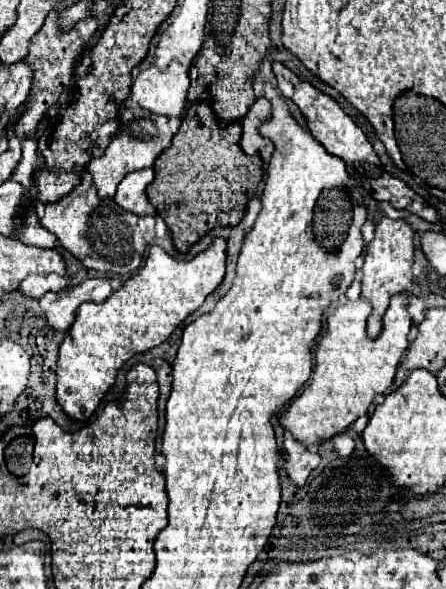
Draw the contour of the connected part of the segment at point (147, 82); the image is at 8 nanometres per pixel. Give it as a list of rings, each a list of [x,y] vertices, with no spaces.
[[[171,61],[165,71],[151,65],[149,69],[137,73],[125,105],[141,105],[157,115],[181,117],[187,105],[187,91],[189,69],[179,61]]]

